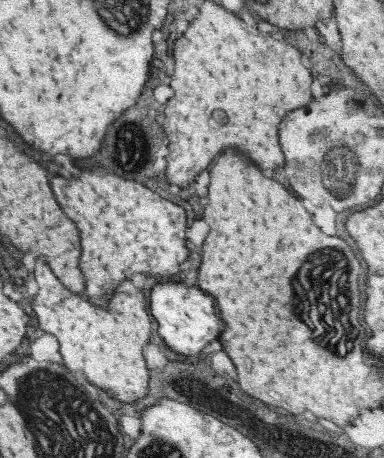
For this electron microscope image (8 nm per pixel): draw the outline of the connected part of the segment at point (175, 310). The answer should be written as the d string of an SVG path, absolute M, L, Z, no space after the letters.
M172 279L160 281L159 286L151 291L149 300L149 310L158 322L159 336L171 350L183 356L200 356L199 353L205 351L205 346L223 332L225 324L217 312L215 300L203 294L199 288L187 288L185 284L174 283Z

